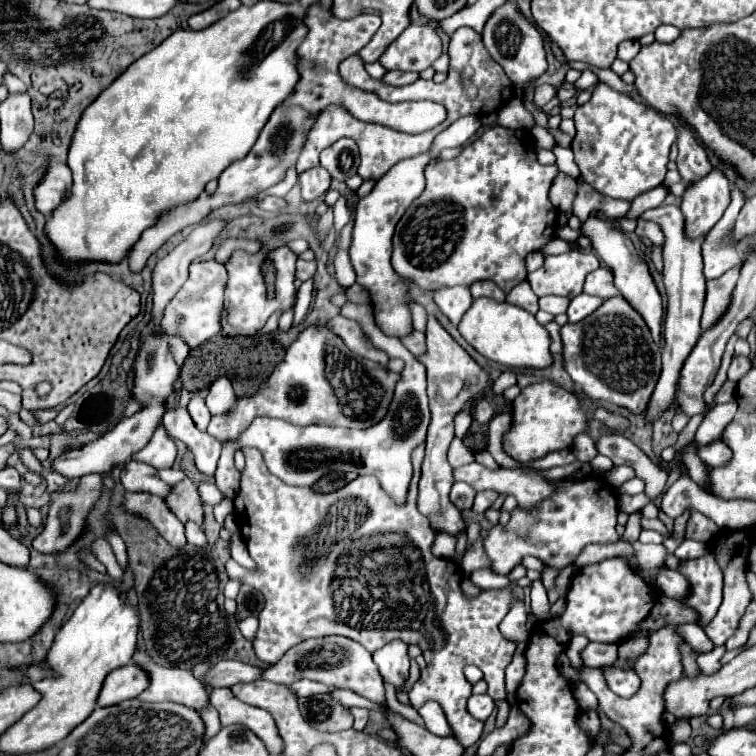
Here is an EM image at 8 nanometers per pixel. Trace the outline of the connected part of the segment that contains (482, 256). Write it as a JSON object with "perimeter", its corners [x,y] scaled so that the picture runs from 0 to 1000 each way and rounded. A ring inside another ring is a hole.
{"perimeter":[[[652,167],[652,169],[642,172],[626,188],[615,190],[612,201],[604,209],[599,209],[599,212],[573,209],[562,222],[562,238],[565,238],[562,254],[549,267],[544,267],[544,272],[538,275],[538,280],[533,283],[533,288],[528,291],[528,296],[522,302],[520,341],[517,341],[517,349],[520,349],[522,360],[536,365],[536,368],[541,368],[541,370],[546,370],[560,384],[578,384],[583,378],[602,378],[602,376],[623,378],[628,370],[652,370],[665,386],[676,386],[697,365],[694,339],[700,333],[705,333],[705,331],[713,331],[713,328],[724,325],[731,317],[734,304],[731,304],[731,291],[729,291],[731,270],[726,267],[726,249],[729,249],[729,241],[731,241],[734,230],[737,230],[737,220],[718,220],[718,217],[710,214],[708,183],[705,183],[705,177],[700,172],[689,172],[689,169],[687,172],[673,172],[673,169],[665,169],[665,167]]]}

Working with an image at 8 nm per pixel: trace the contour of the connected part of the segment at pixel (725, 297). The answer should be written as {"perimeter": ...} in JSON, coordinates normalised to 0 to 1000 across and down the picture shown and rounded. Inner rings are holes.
{"perimeter":[[[967,354],[954,368],[935,373],[935,394],[933,394],[930,421],[927,421],[930,439],[943,429],[948,429],[956,413],[962,413],[962,402],[967,402],[967,386],[972,384],[975,368],[978,368],[978,354]]]}

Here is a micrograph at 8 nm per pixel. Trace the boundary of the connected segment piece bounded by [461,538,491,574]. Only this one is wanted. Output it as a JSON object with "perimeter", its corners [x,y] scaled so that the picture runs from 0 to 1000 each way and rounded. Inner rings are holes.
{"perimeter":[[[636,712],[628,714],[612,733],[612,741],[610,741],[610,749],[612,749],[612,757],[615,759],[623,759],[626,754],[631,751],[647,751],[649,749],[649,741],[644,741],[644,733],[639,730],[639,717]]]}

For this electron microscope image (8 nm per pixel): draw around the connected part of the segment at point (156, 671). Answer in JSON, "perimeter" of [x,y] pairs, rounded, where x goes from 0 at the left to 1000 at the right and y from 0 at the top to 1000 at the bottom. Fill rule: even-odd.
{"perimeter":[[[179,860],[176,878],[184,878],[197,894],[197,907],[181,921],[184,926],[237,929],[255,939],[266,939],[274,931],[274,915],[253,889],[216,884],[205,878],[192,860]]]}

